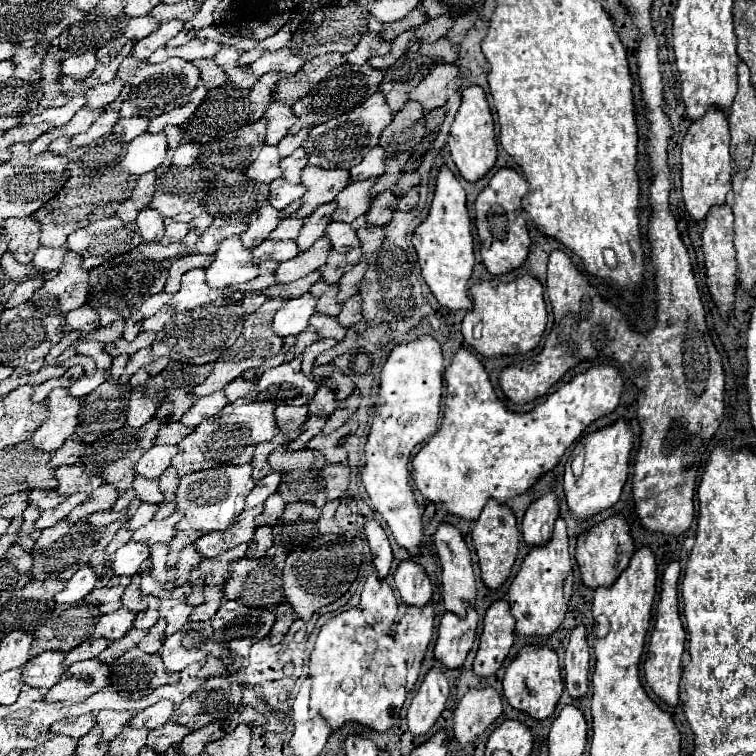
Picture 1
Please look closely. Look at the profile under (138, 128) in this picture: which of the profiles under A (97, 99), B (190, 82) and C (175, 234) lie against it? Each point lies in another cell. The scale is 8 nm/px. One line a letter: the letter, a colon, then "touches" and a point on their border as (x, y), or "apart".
A: apart
B: touches (136, 115)
C: apart

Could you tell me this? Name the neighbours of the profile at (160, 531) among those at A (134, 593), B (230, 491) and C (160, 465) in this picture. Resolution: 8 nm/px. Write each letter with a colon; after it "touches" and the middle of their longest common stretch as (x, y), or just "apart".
A: apart
B: touches (181, 520)
C: apart

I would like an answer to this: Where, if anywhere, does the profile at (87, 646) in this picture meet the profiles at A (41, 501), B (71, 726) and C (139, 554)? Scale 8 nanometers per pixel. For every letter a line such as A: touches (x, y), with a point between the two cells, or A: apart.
A: apart
B: apart
C: apart

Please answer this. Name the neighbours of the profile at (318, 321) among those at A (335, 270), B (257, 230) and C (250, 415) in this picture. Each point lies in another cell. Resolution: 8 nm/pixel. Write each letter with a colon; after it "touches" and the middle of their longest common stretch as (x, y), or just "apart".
A: apart
B: apart
C: apart

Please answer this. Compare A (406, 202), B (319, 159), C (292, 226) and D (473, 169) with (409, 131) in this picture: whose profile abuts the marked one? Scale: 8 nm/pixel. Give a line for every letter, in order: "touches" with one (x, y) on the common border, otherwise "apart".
A: apart
B: touches (384, 129)
C: apart
D: apart

